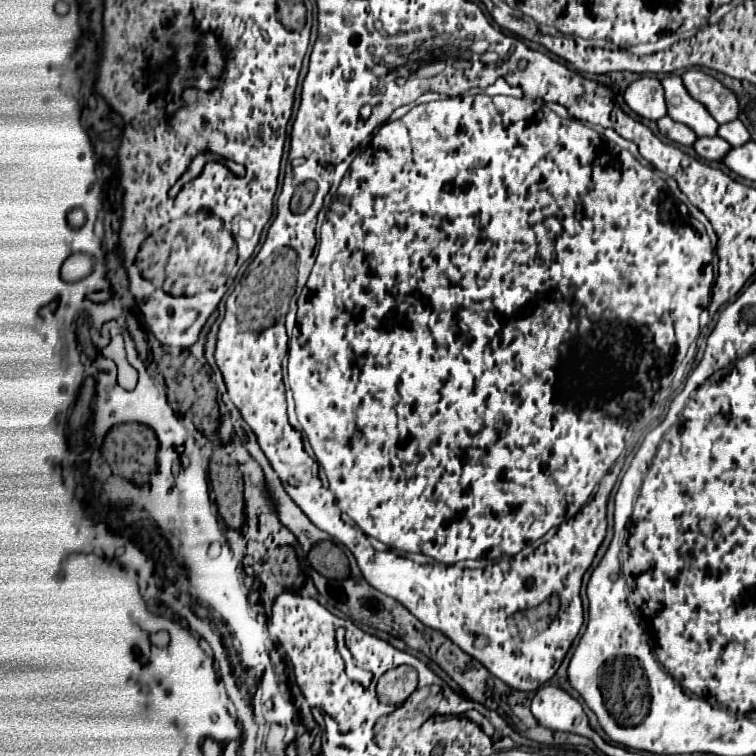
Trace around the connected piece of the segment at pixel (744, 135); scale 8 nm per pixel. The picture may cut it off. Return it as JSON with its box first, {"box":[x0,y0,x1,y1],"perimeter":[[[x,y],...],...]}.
{"box":[717,120,751,146],"perimeter":[[[731,120],[727,124],[721,124],[717,136],[721,136],[723,140],[727,140],[731,146],[741,146],[745,140],[751,138],[741,120]]]}

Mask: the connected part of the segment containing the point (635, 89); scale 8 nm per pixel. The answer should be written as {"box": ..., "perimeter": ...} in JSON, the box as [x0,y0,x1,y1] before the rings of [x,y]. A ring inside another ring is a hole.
{"box":[623,76,667,120],"perimeter":[[[645,76],[631,82],[623,94],[625,104],[641,118],[659,120],[667,116],[667,106],[663,98],[663,86],[657,78]]]}

